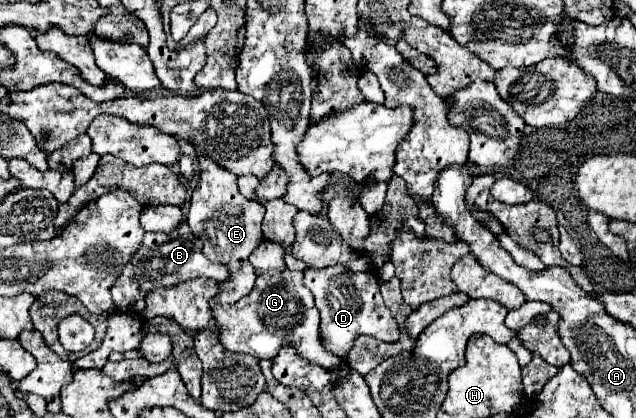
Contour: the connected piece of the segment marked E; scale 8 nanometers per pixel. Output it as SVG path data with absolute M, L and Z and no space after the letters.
M196 146L196 156L200 162L200 182L190 200L188 224L190 230L204 242L204 254L208 258L228 258L228 268L232 272L232 278L220 284L222 292L214 300L234 304L254 288L256 274L254 268L250 266L248 256L260 246L264 238L260 226L266 208L258 202L250 202L248 198L244 198L238 192L236 176L218 166L214 160L206 158L206 154L198 154L198 146Z

